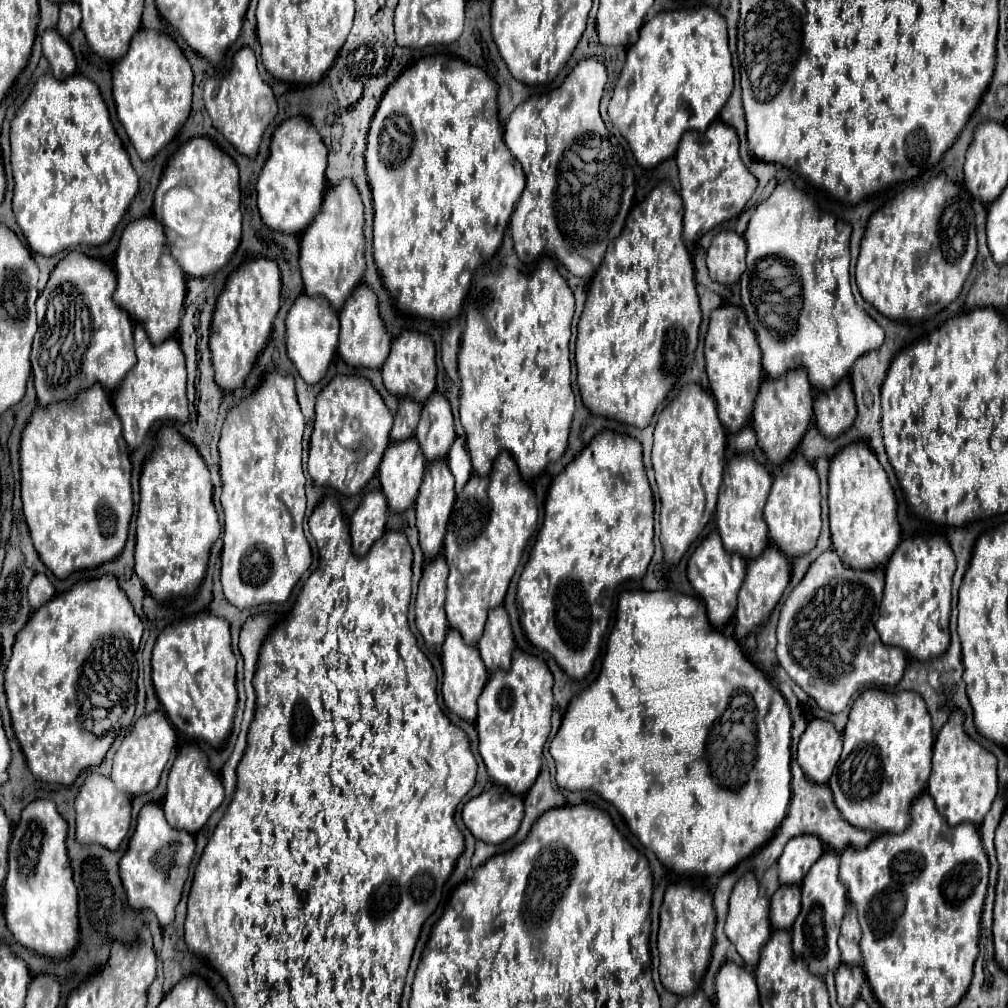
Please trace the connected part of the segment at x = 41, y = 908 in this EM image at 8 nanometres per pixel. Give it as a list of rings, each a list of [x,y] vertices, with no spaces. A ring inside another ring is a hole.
[[[48,799],[24,807],[12,831],[8,853],[8,875],[4,881],[4,915],[14,939],[46,957],[66,957],[76,947],[78,891],[72,881],[72,867],[66,849],[68,827]]]

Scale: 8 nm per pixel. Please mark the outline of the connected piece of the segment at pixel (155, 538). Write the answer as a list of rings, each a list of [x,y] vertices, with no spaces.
[[[176,429],[162,431],[140,475],[134,555],[138,579],[154,599],[194,593],[204,579],[208,555],[218,535],[218,513],[212,503],[212,483],[204,459]]]

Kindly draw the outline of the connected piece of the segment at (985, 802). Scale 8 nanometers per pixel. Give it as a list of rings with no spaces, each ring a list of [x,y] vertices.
[[[960,709],[950,711],[948,721],[936,735],[932,773],[928,779],[928,793],[936,801],[938,813],[946,819],[950,827],[964,821],[980,825],[998,793],[996,757],[966,735],[964,711]]]

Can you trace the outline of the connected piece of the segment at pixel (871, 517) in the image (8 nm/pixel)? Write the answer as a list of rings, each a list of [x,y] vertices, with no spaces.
[[[864,441],[850,443],[832,457],[828,487],[832,547],[840,555],[842,563],[852,569],[884,565],[900,541],[898,507],[884,469]]]

